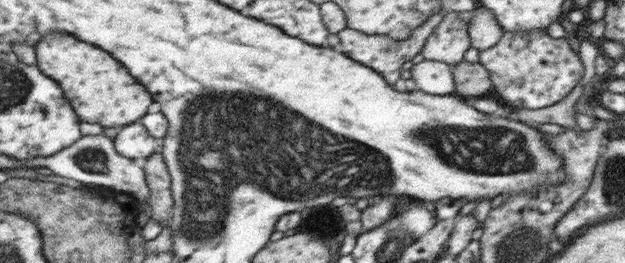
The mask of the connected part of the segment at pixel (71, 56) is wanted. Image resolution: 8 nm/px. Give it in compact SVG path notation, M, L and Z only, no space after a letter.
M50 35L50 39L44 39L35 48L38 49L39 68L62 85L82 122L126 127L148 114L150 105L154 103L146 87L140 85L118 59L90 43L82 43L72 35Z

